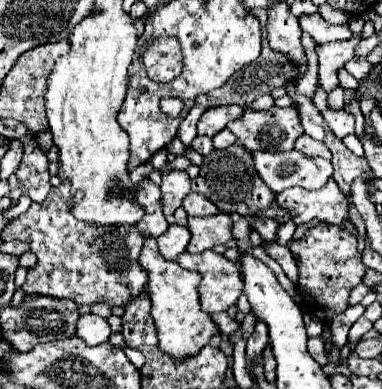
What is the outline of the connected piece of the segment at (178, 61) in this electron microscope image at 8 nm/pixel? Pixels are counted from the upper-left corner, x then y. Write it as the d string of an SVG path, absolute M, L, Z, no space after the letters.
M172 37L154 41L144 53L144 65L154 81L172 81L182 69L182 53L178 49L178 41Z

